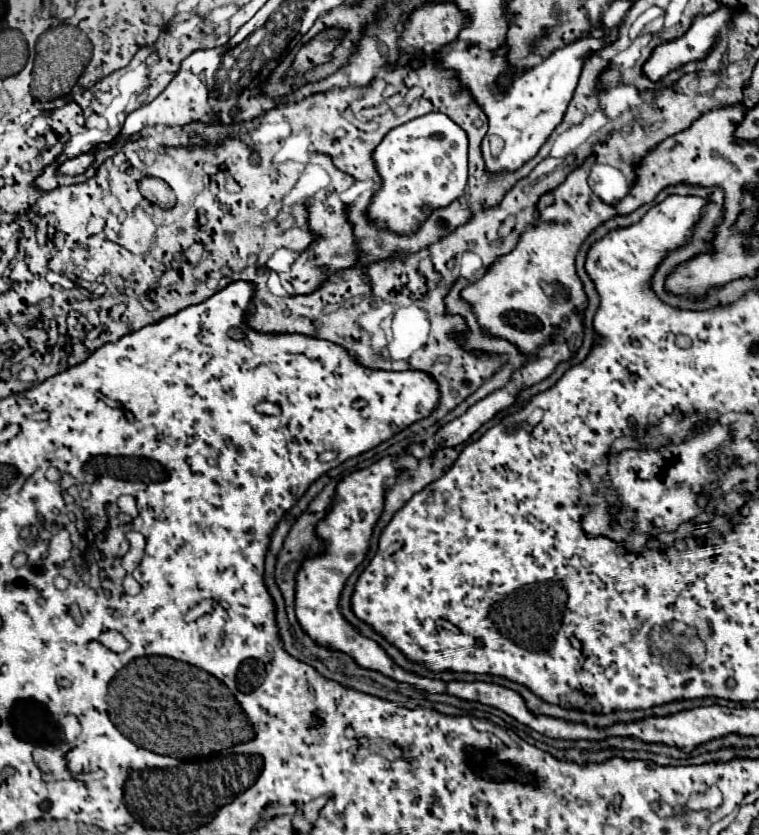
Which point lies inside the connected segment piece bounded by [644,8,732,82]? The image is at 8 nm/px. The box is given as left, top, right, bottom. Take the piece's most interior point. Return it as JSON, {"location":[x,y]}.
{"location":[696,43]}

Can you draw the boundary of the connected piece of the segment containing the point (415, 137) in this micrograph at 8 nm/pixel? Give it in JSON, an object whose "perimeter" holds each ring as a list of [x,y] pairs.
{"perimeter":[[[432,112],[390,130],[374,150],[374,162],[384,184],[374,196],[368,216],[378,226],[408,234],[422,224],[432,208],[448,206],[464,194],[468,182],[468,136],[446,114]]]}

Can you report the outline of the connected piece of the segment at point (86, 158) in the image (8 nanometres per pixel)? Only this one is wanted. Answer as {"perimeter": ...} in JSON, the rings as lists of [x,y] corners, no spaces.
{"perimeter":[[[88,152],[88,154],[82,154],[82,156],[76,156],[72,160],[66,160],[62,166],[60,166],[60,172],[62,174],[82,174],[90,164],[94,162],[94,152]]]}

